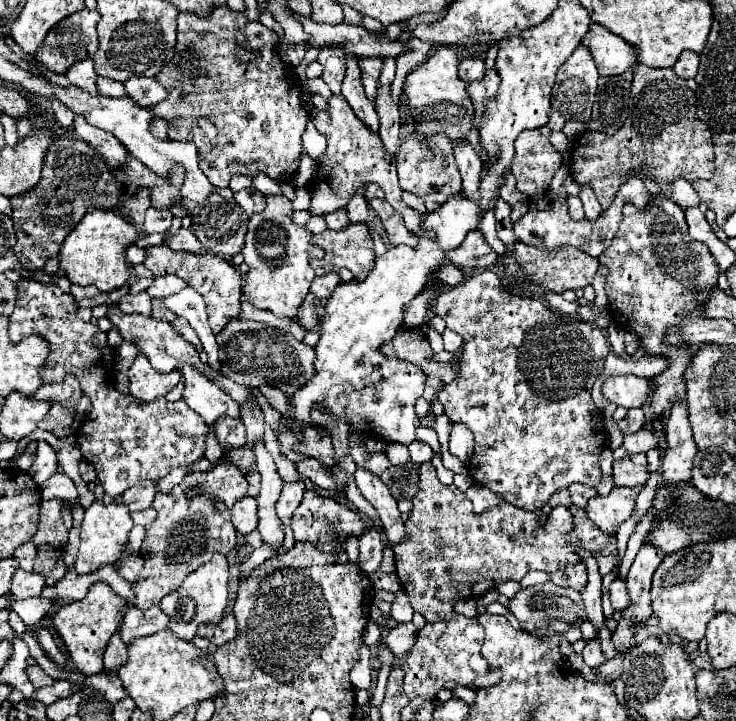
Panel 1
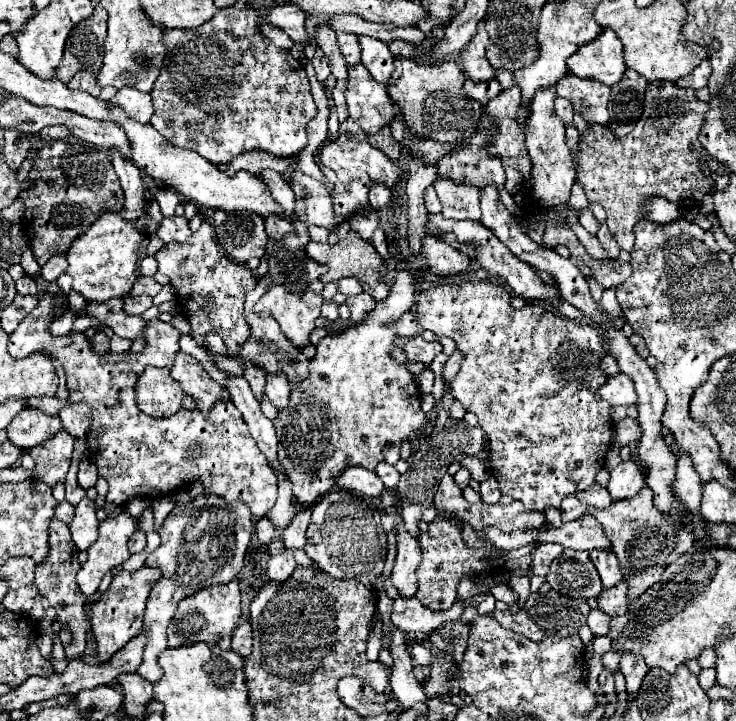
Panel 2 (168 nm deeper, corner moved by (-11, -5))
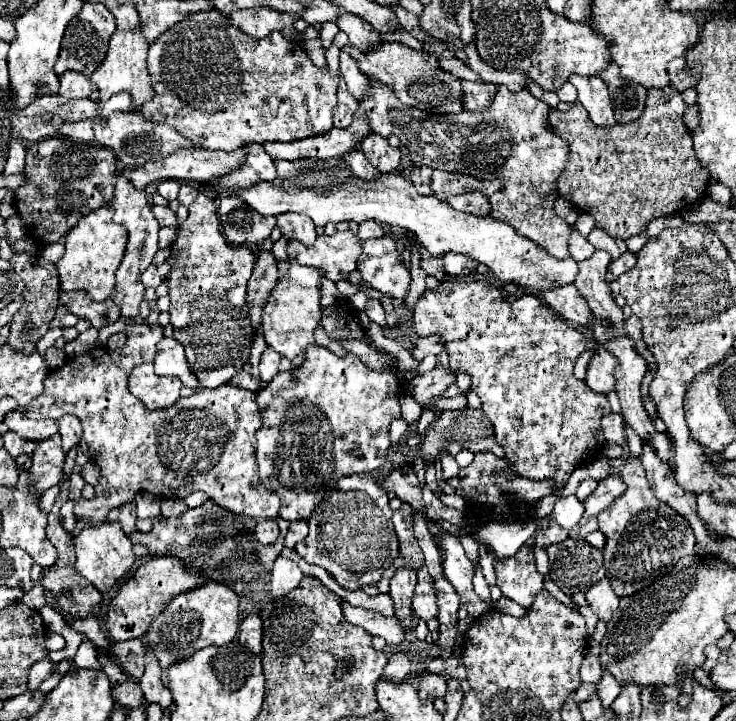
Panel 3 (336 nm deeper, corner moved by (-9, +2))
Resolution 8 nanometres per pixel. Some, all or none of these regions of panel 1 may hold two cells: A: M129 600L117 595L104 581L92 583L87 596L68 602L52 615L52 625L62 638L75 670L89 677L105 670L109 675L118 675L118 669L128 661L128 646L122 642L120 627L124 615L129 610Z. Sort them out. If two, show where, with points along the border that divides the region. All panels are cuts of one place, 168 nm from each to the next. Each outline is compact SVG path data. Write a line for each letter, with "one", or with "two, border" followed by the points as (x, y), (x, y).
A: two, border (118, 628), (104, 648), (102, 659), (104, 669)

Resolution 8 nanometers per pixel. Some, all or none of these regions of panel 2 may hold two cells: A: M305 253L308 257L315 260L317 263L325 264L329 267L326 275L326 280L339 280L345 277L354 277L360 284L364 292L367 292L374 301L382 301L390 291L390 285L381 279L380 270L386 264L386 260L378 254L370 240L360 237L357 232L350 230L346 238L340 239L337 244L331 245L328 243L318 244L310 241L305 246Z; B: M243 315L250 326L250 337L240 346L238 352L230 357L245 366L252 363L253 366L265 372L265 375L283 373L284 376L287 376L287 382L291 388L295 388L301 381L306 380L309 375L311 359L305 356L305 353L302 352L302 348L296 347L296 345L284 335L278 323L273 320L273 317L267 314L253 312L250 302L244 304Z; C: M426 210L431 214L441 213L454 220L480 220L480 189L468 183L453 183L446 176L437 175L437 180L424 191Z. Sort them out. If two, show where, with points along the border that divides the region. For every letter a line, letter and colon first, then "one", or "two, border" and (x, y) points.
A: one
B: one
C: two, border (430, 185), (435, 189), (440, 202), (441, 212)

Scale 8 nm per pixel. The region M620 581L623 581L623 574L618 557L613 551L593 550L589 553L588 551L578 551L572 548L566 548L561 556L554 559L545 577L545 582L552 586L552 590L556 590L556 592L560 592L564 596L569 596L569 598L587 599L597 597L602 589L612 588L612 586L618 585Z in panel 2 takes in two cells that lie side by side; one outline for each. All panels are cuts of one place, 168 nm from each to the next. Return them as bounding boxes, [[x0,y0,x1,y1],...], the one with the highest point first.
[[545,548,602,598],[589,550,623,589]]

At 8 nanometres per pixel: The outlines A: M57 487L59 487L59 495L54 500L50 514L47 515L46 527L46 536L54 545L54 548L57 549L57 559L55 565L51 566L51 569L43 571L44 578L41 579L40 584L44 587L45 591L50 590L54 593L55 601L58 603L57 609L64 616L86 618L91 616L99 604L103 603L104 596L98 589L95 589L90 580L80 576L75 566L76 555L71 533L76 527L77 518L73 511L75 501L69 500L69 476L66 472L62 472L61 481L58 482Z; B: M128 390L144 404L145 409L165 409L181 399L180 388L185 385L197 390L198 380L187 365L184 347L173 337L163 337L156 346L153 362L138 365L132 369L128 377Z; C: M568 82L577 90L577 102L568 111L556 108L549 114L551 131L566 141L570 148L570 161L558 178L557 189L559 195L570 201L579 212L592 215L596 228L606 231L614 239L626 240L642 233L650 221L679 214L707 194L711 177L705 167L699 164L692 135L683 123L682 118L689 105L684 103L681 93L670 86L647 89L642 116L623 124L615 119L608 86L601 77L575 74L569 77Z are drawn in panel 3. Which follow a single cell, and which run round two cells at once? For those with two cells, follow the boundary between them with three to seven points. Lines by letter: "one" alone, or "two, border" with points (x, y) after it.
A: two, border (68, 499), (59, 508), (59, 522), (70, 534)
B: two, border (153, 362), (156, 373), (159, 375), (175, 376), (183, 384)
C: two, border (577, 102), (580, 103), (589, 118), (596, 124), (607, 126), (616, 123)

